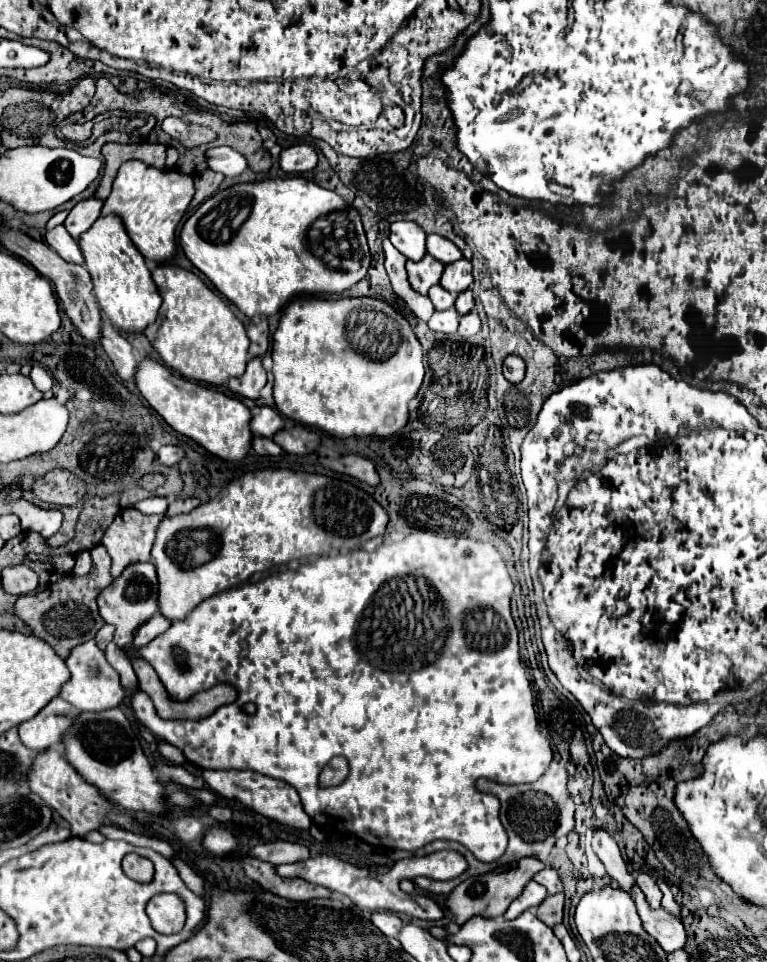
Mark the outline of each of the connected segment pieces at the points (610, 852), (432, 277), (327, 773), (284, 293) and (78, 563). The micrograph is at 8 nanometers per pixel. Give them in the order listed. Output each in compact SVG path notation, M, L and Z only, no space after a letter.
M593 831L593 851L595 855L601 859L601 863L605 865L609 877L613 881L617 881L617 885L627 891L633 899L633 885L635 885L635 879L633 875L627 871L627 865L625 861L621 859L621 853L619 853L619 847L617 843L613 841L613 837L605 831Z
M425 255L421 261L409 261L407 263L407 273L409 273L409 283L411 287L421 293L427 295L427 291L439 283L441 273L443 273L445 265L439 263L435 257Z
M335 757L327 763L327 767L321 771L319 775L319 785L321 787L337 787L345 781L345 777L349 775L349 765L343 757Z
M303 177L237 183L237 185L229 187L229 189L217 191L207 201L203 201L201 207L185 221L185 225L181 229L181 235L179 235L179 241L181 241L181 247L183 247L185 255L187 255L187 259L217 287L219 293L223 293L247 317L253 317L255 313L259 313L259 315L275 315L297 293L343 293L343 291L351 289L355 283L359 283L365 277L365 273L369 269L369 263L371 263L371 253L369 253L369 245L367 245L367 237L365 237L365 229L363 229L359 211L355 207L351 207L347 201L343 201L335 191L323 189L323 187L311 183L311 181L303 179Z
M79 553L77 555L77 559L75 559L75 567L73 567L73 575L75 577L85 577L85 575L89 575L93 571L93 567L91 567L91 561L87 559L87 555L83 555L83 553Z

